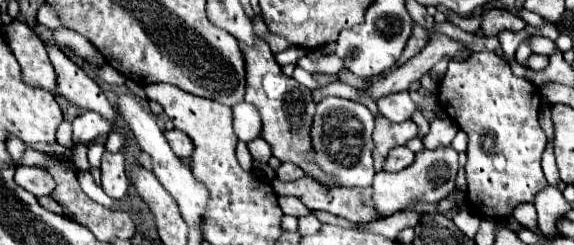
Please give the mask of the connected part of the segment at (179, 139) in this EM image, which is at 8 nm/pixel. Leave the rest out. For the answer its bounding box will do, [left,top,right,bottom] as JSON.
[164,130,194,158]

